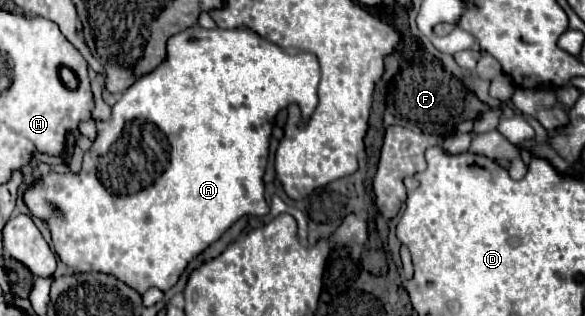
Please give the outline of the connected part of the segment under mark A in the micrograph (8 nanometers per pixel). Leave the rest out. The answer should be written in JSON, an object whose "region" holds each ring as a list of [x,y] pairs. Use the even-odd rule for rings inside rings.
{"region":[[[200,26],[186,28],[184,32],[178,32],[172,38],[168,38],[166,58],[160,62],[160,66],[156,66],[146,76],[138,78],[128,90],[124,90],[120,94],[120,100],[112,106],[110,120],[98,122],[98,136],[92,142],[90,150],[84,154],[84,162],[82,162],[80,172],[78,174],[74,174],[74,172],[66,172],[66,174],[48,172],[46,176],[42,176],[36,182],[32,182],[30,186],[26,186],[24,196],[22,196],[24,204],[28,206],[28,210],[34,218],[40,218],[48,224],[54,250],[64,264],[74,266],[80,272],[110,272],[110,274],[118,276],[120,280],[126,280],[126,284],[130,284],[132,288],[138,288],[138,292],[146,292],[150,286],[156,286],[166,292],[168,288],[172,288],[178,282],[178,278],[184,272],[184,268],[188,266],[188,262],[192,258],[196,258],[200,252],[204,252],[212,242],[216,242],[238,218],[242,218],[246,214],[252,214],[252,216],[268,214],[270,208],[268,208],[264,197],[265,185],[262,182],[262,176],[264,176],[266,162],[268,162],[268,140],[270,140],[274,116],[282,108],[286,108],[288,104],[296,102],[302,108],[300,125],[306,126],[306,122],[310,120],[310,116],[314,114],[314,110],[318,106],[318,82],[320,82],[320,64],[318,64],[318,58],[310,52],[290,54],[284,48],[280,48],[278,44],[264,40],[262,36],[258,36],[250,28],[234,28],[234,30],[222,30],[222,28],[206,30]],[[134,120],[150,122],[156,128],[134,128]]]}

